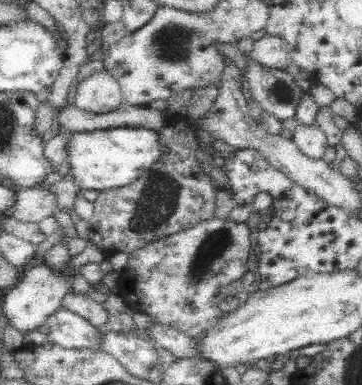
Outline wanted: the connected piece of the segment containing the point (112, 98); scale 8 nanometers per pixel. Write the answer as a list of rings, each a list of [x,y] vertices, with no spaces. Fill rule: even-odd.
[[[98,71],[77,85],[74,104],[82,111],[105,114],[123,103],[120,85],[107,71]]]

